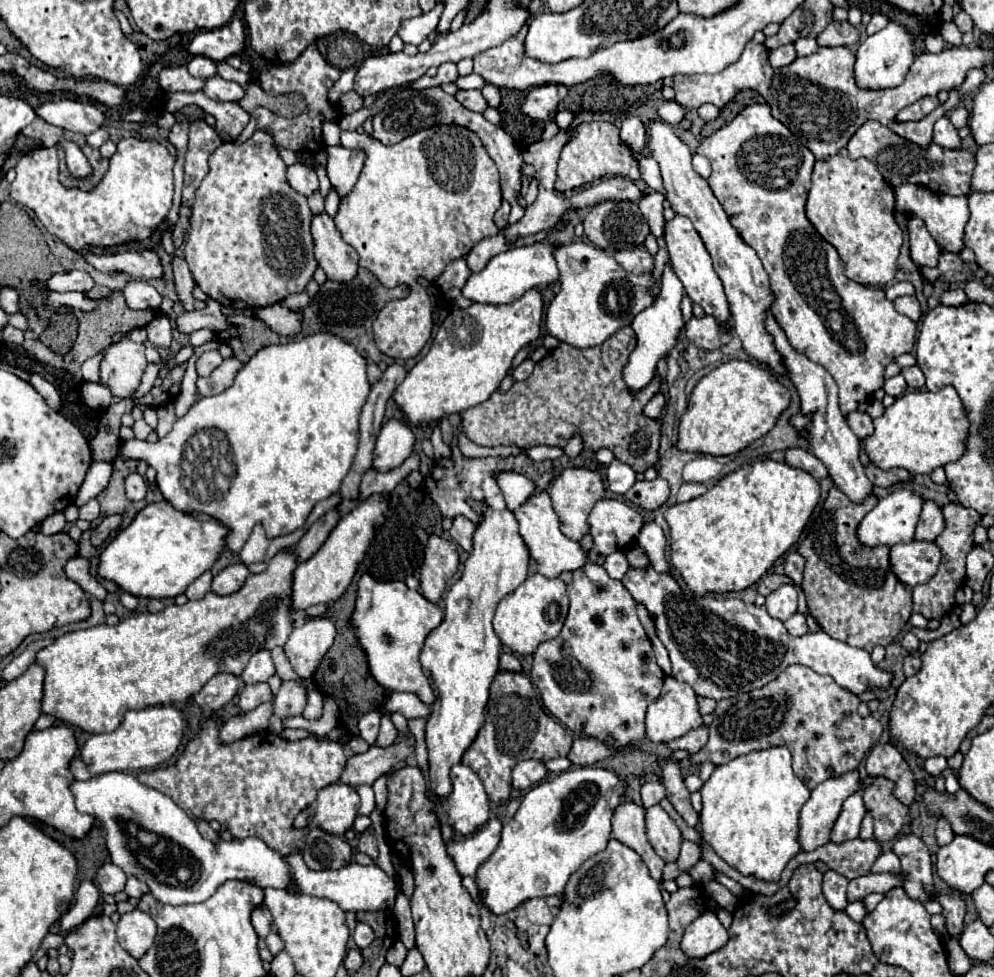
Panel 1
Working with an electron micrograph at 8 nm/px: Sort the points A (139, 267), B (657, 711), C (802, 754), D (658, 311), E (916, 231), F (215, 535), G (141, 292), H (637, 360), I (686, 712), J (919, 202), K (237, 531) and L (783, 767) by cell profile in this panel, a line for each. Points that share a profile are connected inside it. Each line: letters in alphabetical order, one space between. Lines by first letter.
A
B I
C
D H
E
F
G
J
K
L

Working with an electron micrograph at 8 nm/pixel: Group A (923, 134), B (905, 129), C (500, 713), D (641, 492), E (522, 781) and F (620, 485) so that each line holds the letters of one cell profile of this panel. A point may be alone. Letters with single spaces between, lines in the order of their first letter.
A B
C
D
E
F

